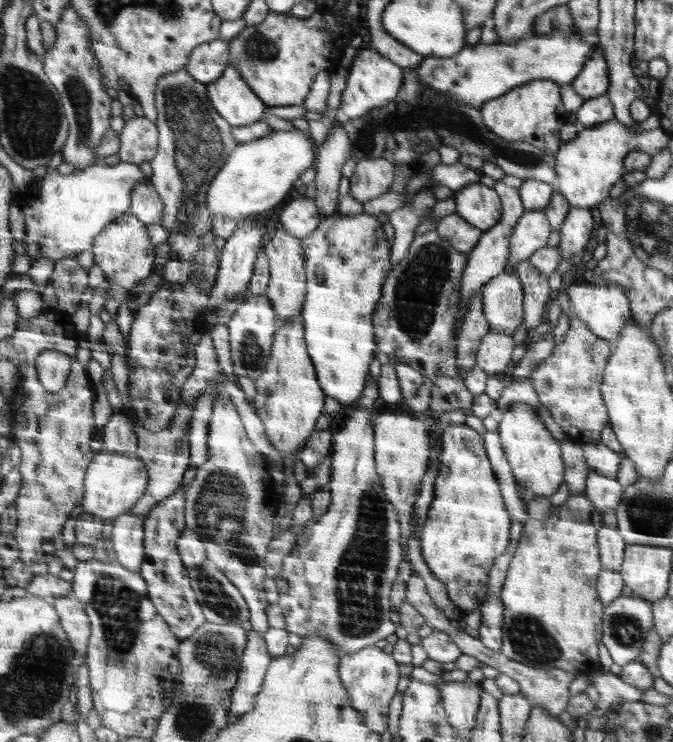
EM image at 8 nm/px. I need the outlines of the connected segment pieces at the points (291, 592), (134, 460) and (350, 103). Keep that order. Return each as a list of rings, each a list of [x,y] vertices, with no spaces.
[[[369,377],[358,407],[345,420],[346,426],[332,435],[330,507],[322,517],[302,528],[296,545],[283,561],[282,571],[274,578],[279,592],[277,605],[282,609],[287,632],[300,637],[312,633],[326,635],[338,647],[340,656],[358,652],[394,635],[394,622],[390,620],[390,588],[398,578],[398,566],[402,564],[402,536],[399,516],[387,500],[375,466],[375,430],[370,414],[374,412],[378,398],[378,381]]]
[[[102,451],[87,471],[87,487],[83,501],[84,514],[93,515],[102,520],[115,520],[130,513],[147,493],[151,476],[146,464],[137,453],[112,453]]]
[[[363,46],[354,56],[349,68],[346,89],[338,108],[339,116],[344,119],[358,118],[376,107],[388,104],[397,96],[404,78],[406,74],[399,63],[392,62],[370,46]]]

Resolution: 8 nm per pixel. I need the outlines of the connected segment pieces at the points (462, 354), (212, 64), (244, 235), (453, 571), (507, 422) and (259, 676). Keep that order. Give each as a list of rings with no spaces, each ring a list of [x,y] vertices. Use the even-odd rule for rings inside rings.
[[[476,290],[476,294],[470,298],[468,309],[462,328],[458,332],[457,342],[459,346],[459,368],[457,378],[463,380],[468,376],[468,372],[474,368],[476,353],[481,342],[481,338],[490,332],[490,324],[484,318],[484,306],[482,306],[482,294]]]
[[[221,38],[199,46],[187,64],[190,74],[208,86],[223,76],[224,69],[230,64],[230,47]]]
[[[252,222],[242,224],[232,236],[220,242],[218,276],[210,292],[211,304],[207,310],[208,315],[212,314],[213,310],[216,312],[220,306],[226,306],[238,296],[238,293],[248,289],[250,276],[254,272],[254,262],[260,250],[260,242],[262,242],[262,226],[252,224]]]
[[[466,423],[452,424],[444,428],[441,442],[443,452],[440,460],[439,476],[434,482],[435,500],[431,503],[426,522],[424,522],[421,530],[420,550],[430,572],[436,579],[444,583],[450,600],[453,600],[461,612],[463,610],[468,612],[468,610],[478,608],[478,604],[486,598],[486,592],[489,592],[488,572],[490,572],[490,568],[488,566],[494,566],[500,558],[500,554],[504,554],[504,550],[508,546],[510,516],[504,508],[498,481],[492,468],[490,468],[488,458],[486,458],[482,436],[476,430],[467,426]]]
[[[512,403],[500,418],[497,431],[504,449],[505,458],[511,467],[511,472],[523,493],[535,497],[550,497],[558,491],[562,484],[564,462],[560,458],[560,446],[546,430],[544,422],[538,418],[532,405]]]
[[[247,626],[248,642],[241,660],[241,670],[235,687],[230,692],[230,724],[238,723],[239,717],[255,709],[255,696],[260,692],[271,663],[268,646],[262,634],[256,634]]]

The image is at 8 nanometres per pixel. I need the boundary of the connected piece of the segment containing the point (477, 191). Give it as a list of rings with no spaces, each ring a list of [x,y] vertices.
[[[481,182],[459,189],[454,196],[455,213],[482,232],[493,229],[503,216],[499,192]]]

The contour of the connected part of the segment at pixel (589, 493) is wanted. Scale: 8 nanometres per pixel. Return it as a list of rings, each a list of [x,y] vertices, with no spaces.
[[[589,472],[585,484],[585,495],[600,512],[616,509],[622,503],[625,488],[615,477]]]

